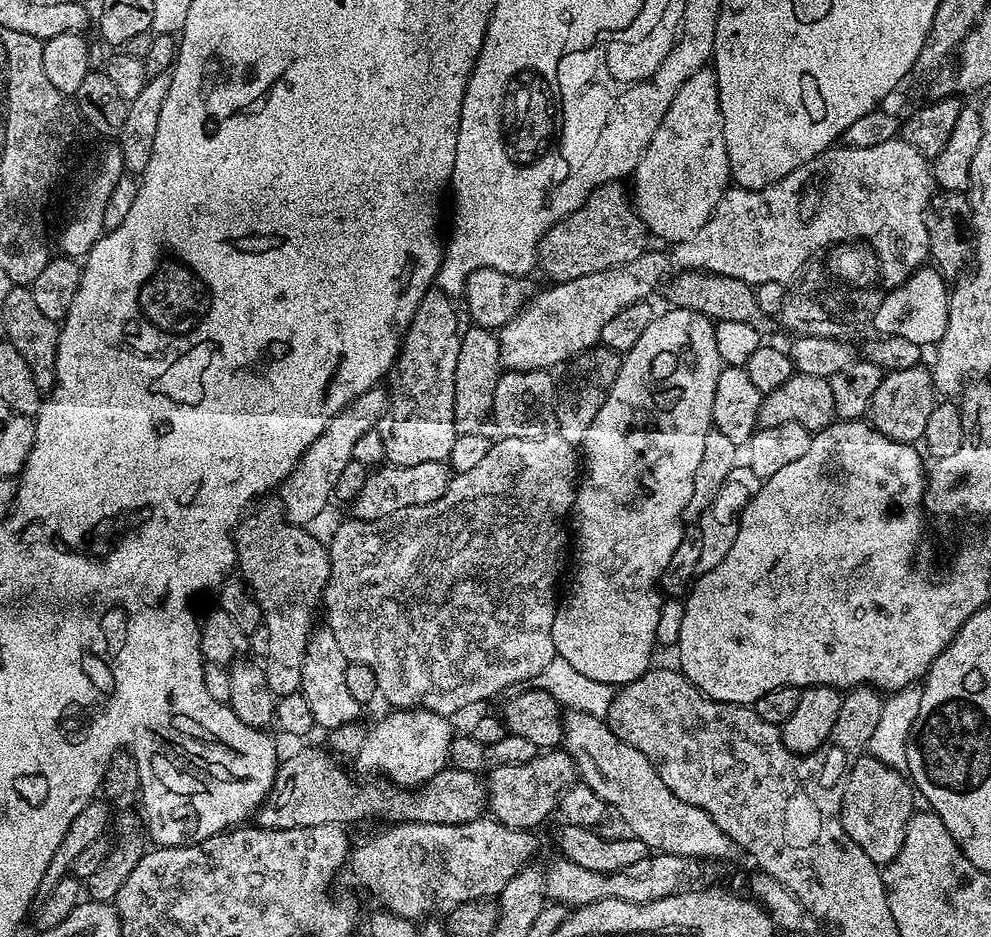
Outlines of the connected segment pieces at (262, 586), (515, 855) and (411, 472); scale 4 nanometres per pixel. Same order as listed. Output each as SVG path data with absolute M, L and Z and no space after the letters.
M265 499L256 507L253 507L245 515L234 533L236 562L239 575L248 585L248 591L251 592L252 597L258 602L262 627L268 631L270 650L266 657L266 663L263 665L264 677L268 683L268 689L279 698L300 690L302 658L308 645L308 637L314 631L312 619L316 616L316 607L317 610L321 607L324 591L328 586L330 558L325 541L322 542L318 537L311 536L307 527L294 524L287 519L283 507L278 506L275 499Z
M481 818L479 820L471 820L465 824L455 824L454 826L442 826L441 824L405 824L403 822L393 823L386 827L385 832L380 832L377 836L369 838L365 844L360 844L351 849L348 862L346 865L346 872L352 875L352 880L360 888L365 888L372 896L381 896L385 900L387 907L391 911L396 912L399 916L407 916L409 918L417 918L416 916L428 916L431 912L441 912L447 914L453 912L458 906L469 904L475 900L492 900L499 897L500 891L506 886L514 874L518 874L520 869L529 863L528 860L532 856L532 851L535 850L536 844L532 841L533 833L528 830L521 830L519 828L507 828L505 824L501 824L499 820L491 818Z
M443 460L418 462L418 466L380 466L366 478L362 494L351 501L351 515L357 520L384 520L410 506L426 506L438 502L450 486L454 473Z

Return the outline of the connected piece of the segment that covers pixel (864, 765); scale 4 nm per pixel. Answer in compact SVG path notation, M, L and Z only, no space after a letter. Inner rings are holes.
M865 754L852 763L842 787L844 797L840 817L846 834L850 834L854 843L862 846L870 862L877 866L889 864L902 850L902 842L906 842L906 826L914 811L914 788L909 777L878 762L878 758Z

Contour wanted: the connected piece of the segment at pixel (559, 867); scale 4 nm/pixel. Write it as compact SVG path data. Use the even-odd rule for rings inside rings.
M656 852L646 860L639 860L622 872L599 872L586 870L583 866L574 866L574 862L556 858L552 865L547 865L544 873L544 886L549 901L566 904L573 909L583 904L593 904L606 898L618 898L622 902L649 904L695 885L703 874L705 865L694 856L675 856L669 852Z

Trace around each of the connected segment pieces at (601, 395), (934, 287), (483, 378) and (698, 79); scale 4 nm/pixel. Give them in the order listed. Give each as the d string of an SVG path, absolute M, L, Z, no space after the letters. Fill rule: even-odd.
M603 346L588 348L585 352L571 357L567 365L568 373L565 374L564 381L559 381L556 389L556 432L566 438L566 442L583 445L586 430L590 430L598 410L602 410L614 386L614 378L618 378L621 359L621 353Z
M920 267L909 276L906 283L891 289L887 294L889 296L877 308L875 305L870 316L871 327L876 327L875 331L879 335L910 338L910 342L921 346L935 346L940 343L942 334L946 334L950 288L935 267Z
M468 326L463 329L458 346L458 366L454 366L454 422L457 433L478 432L491 417L494 386L502 371L500 341L495 331Z
M711 67L698 69L682 83L636 168L633 169L630 181L630 195L636 213L655 239L657 236L660 240L668 240L667 242L679 242L690 238L695 232L702 230L702 226L706 226L706 222L714 214L714 206L718 206L722 194L730 186L726 138L718 102L718 82Z

